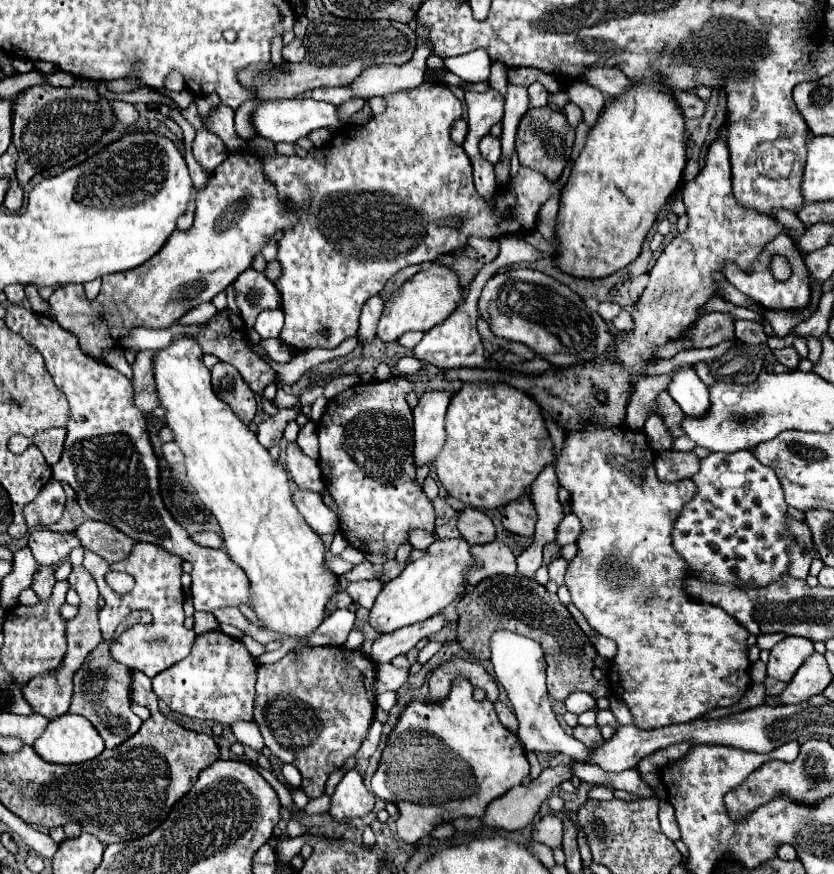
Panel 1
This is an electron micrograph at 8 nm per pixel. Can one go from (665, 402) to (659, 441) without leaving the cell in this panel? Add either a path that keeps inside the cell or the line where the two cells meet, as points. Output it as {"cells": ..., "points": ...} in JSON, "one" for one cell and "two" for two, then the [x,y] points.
{"cells":"two","points":[[656,413],[661,417],[661,420],[663,420],[664,425],[667,427],[667,430],[671,433],[671,436],[674,439]]}

